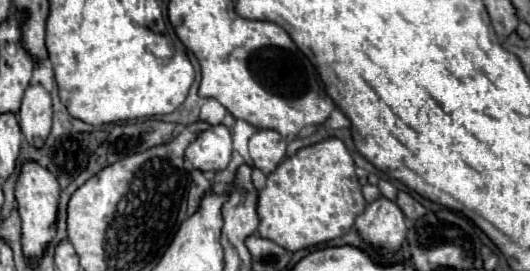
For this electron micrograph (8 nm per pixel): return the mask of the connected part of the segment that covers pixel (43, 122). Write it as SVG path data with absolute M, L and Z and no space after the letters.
M40 84L28 86L18 112L18 124L30 146L44 146L52 128L52 100Z

